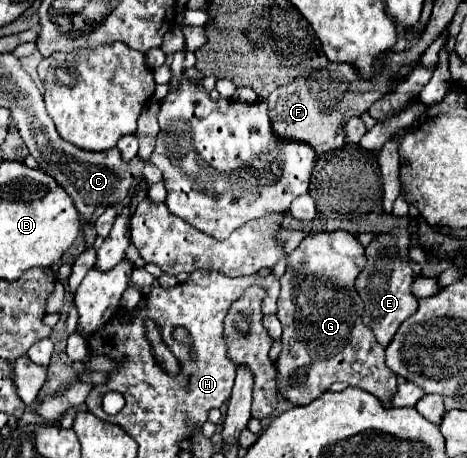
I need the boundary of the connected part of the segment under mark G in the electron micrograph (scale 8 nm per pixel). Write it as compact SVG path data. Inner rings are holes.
M324 232L300 242L300 246L288 256L288 266L284 276L280 278L282 292L278 298L278 320L284 326L282 332L282 354L276 360L278 368L278 392L282 398L292 404L308 404L314 402L320 394L328 390L332 382L346 382L348 386L362 388L372 392L382 406L392 408L392 398L396 394L396 374L388 370L384 364L384 348L376 342L372 330L362 322L362 318L354 318L364 312L364 302L356 290L356 278L360 270L366 266L364 246L350 232Z

